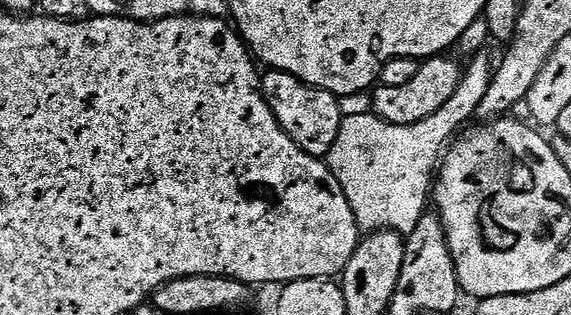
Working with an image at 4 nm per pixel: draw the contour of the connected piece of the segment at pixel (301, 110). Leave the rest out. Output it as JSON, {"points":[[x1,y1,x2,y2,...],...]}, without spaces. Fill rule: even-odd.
{"points":[[271,69,263,72,260,89,284,134,294,140,308,155,326,157,330,153,338,137,340,122,345,117,345,112,340,111,341,100,337,96,317,87,311,87,290,73]]}

